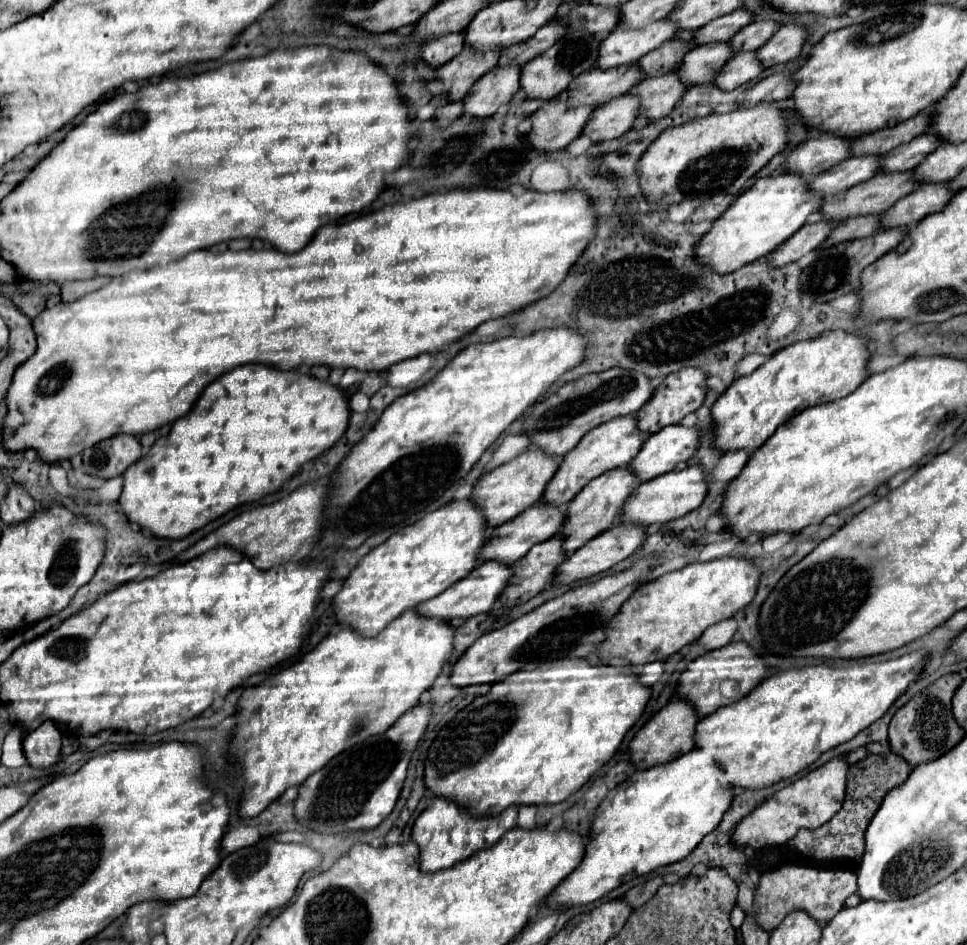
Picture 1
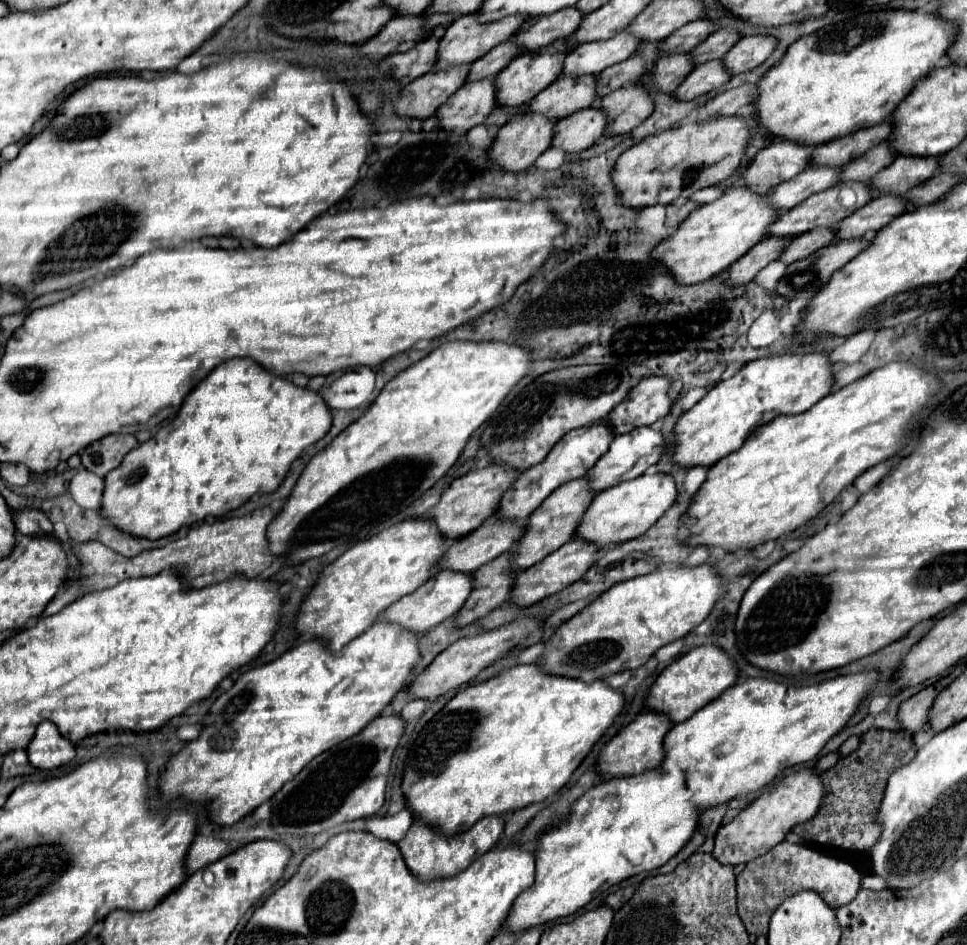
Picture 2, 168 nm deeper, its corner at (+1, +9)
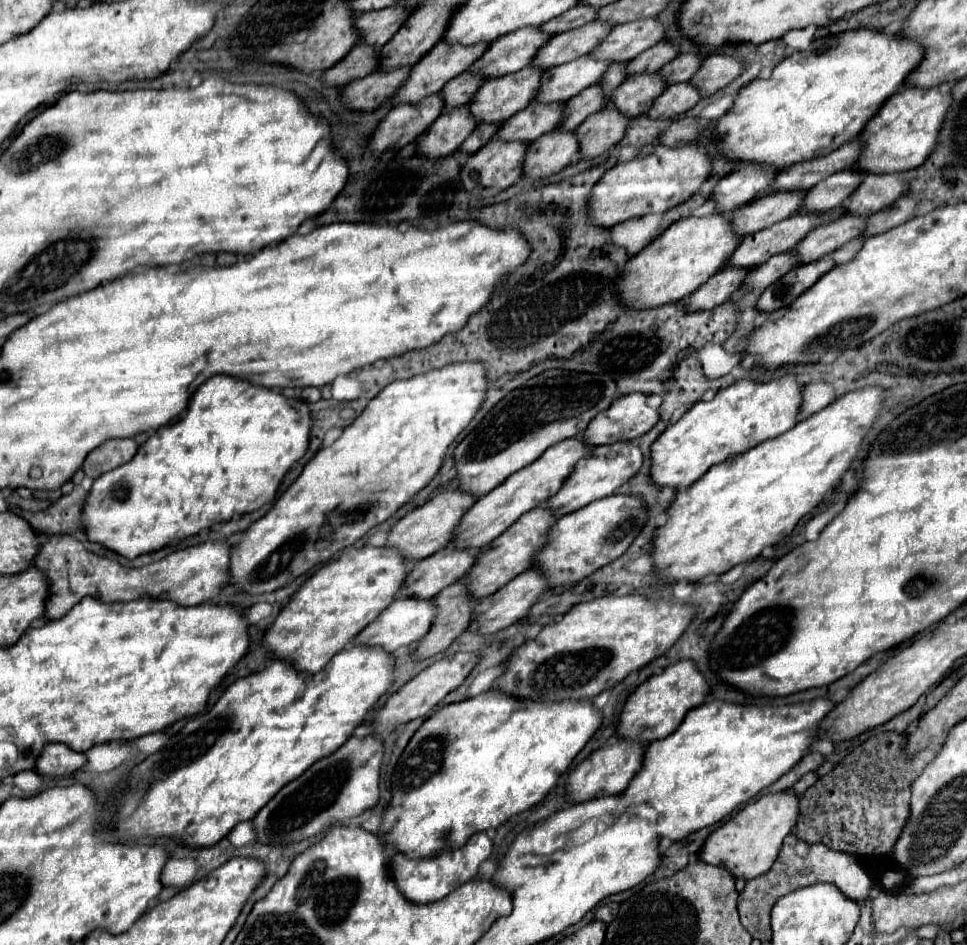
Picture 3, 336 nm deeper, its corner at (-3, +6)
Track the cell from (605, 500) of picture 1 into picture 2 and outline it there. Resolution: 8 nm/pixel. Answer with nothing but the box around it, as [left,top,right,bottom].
[513,477,595,571]

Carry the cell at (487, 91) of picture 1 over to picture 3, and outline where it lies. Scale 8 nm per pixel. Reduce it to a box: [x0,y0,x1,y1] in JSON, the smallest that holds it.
[417,106,477,158]

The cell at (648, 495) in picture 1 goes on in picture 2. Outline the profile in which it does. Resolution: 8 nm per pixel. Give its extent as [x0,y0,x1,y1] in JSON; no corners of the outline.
[577,475,675,549]

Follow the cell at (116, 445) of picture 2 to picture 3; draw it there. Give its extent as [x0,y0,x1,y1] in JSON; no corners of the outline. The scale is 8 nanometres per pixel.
[83,438,139,478]

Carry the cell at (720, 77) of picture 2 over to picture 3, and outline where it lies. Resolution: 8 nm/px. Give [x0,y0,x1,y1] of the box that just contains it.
[647,82,703,118]

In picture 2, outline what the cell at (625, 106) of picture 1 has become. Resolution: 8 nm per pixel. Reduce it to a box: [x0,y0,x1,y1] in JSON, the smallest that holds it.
[551,109,607,153]

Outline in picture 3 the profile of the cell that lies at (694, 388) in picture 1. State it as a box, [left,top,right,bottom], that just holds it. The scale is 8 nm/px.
[585,392,659,446]

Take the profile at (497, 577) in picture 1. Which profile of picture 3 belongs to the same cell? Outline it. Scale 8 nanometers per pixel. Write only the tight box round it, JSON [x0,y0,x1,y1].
[355,596,437,652]

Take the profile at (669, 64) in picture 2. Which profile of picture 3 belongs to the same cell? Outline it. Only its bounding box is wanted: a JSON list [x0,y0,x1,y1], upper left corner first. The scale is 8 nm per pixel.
[613,72,669,118]

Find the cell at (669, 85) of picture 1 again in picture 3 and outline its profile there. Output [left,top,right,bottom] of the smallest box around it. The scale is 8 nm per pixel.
[581,108,631,158]

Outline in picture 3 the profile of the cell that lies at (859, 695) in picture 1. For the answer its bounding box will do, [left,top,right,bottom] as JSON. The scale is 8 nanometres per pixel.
[623,698,835,840]

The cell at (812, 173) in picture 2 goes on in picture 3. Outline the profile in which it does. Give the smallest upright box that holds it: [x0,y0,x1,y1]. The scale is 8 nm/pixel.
[731,190,805,234]

